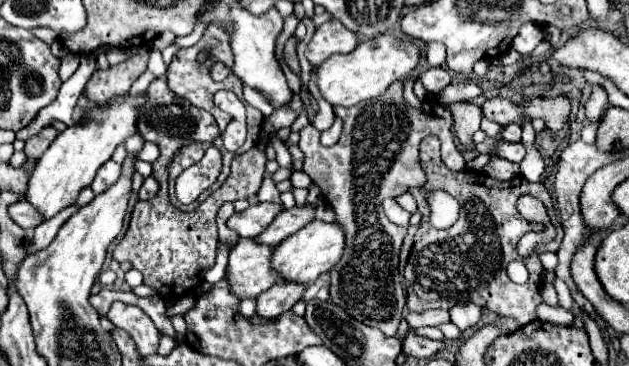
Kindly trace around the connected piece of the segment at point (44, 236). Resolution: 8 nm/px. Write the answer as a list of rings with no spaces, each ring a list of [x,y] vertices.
[[[73,203],[73,205],[65,207],[63,211],[59,211],[55,217],[47,219],[45,223],[41,223],[41,225],[33,231],[31,251],[41,251],[41,249],[45,249],[45,247],[53,241],[55,233],[59,231],[59,227],[61,227],[61,225],[63,225],[63,223],[65,223],[73,213],[77,213],[77,209],[79,209],[79,205],[77,205],[77,203]]]

